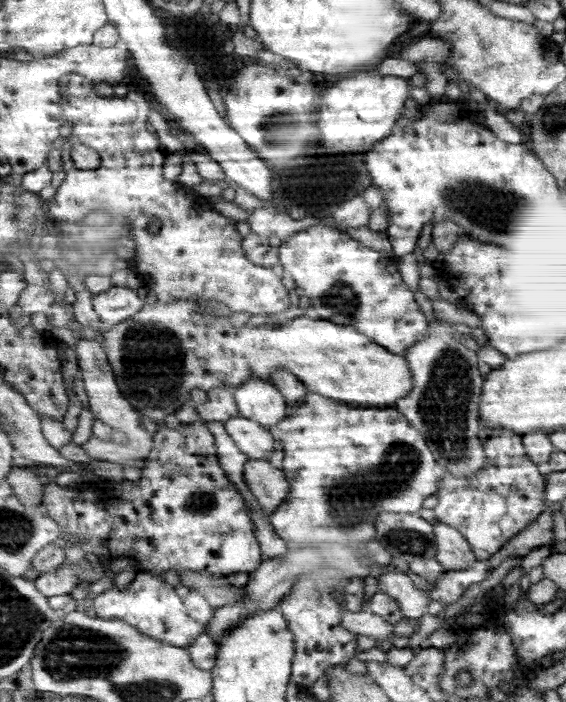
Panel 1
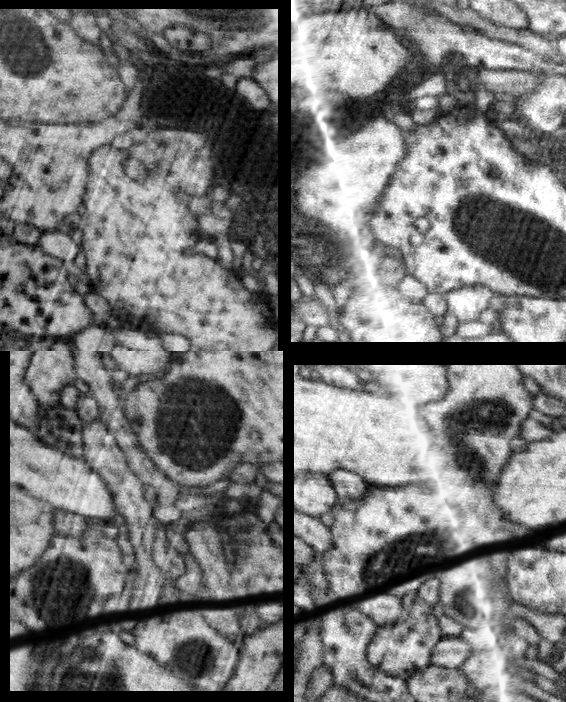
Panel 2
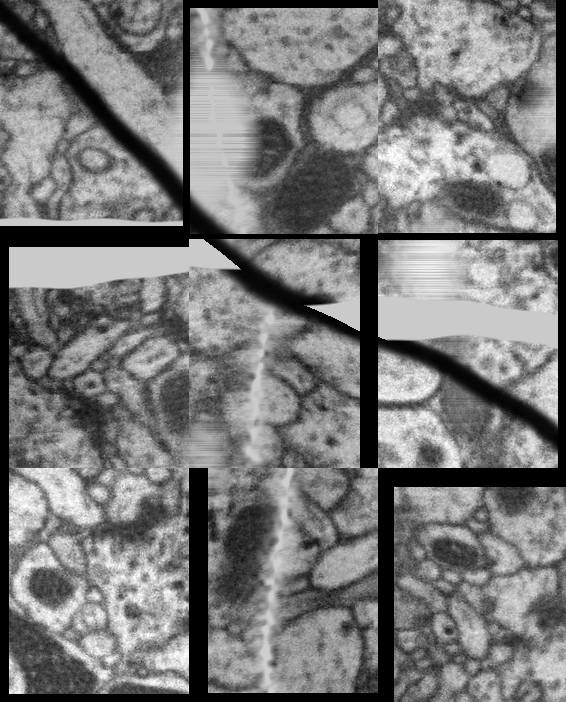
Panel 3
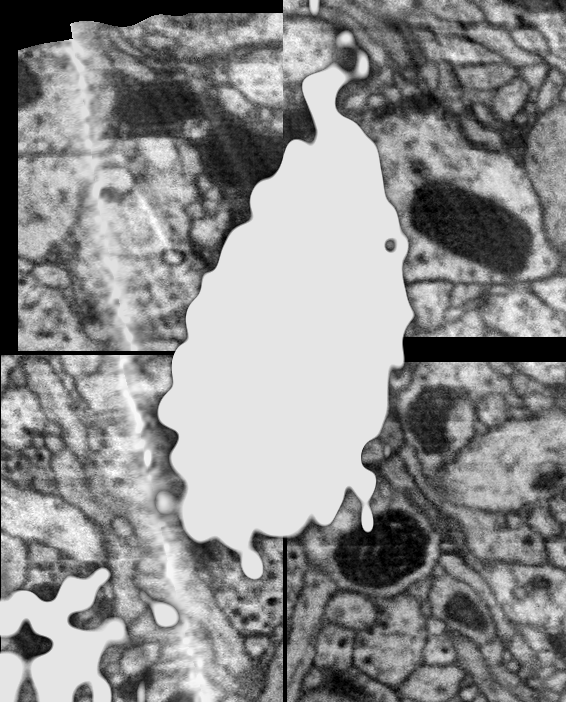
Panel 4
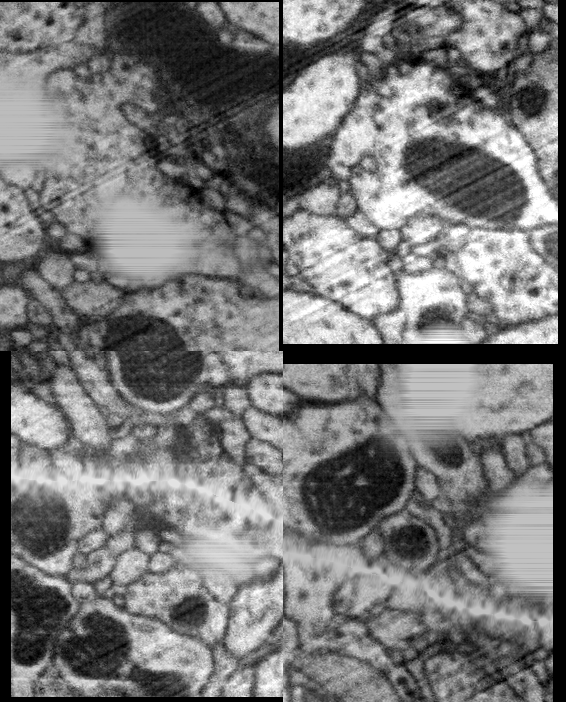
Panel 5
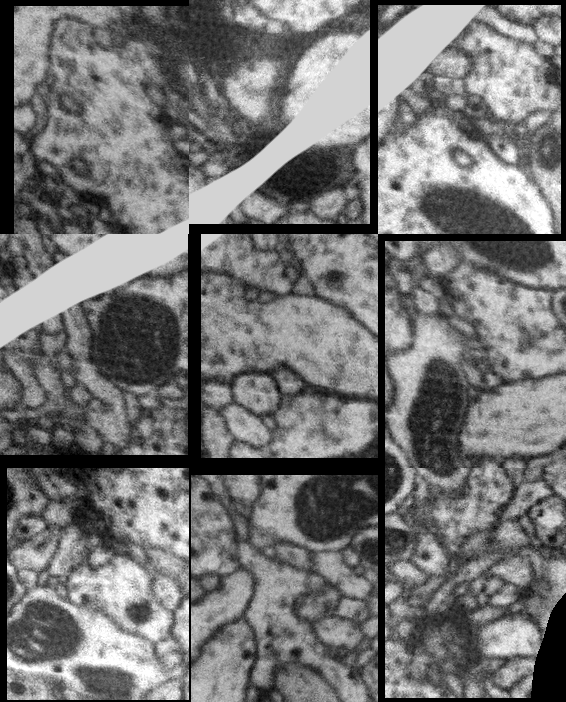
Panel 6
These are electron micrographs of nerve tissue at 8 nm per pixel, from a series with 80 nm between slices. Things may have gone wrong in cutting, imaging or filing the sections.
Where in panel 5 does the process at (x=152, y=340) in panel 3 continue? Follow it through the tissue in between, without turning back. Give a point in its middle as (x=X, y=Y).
(x=89, y=298)

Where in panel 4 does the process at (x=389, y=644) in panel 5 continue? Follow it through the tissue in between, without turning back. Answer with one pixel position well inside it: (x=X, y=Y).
(x=433, y=685)

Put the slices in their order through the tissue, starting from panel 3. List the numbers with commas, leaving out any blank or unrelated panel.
3, 1, 6, 5, 2, 4

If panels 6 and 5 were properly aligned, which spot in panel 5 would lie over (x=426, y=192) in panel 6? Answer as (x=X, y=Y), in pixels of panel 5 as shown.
(x=415, y=155)

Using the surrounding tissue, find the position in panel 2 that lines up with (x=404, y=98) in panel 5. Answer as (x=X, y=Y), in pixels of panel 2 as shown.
(x=459, y=159)

